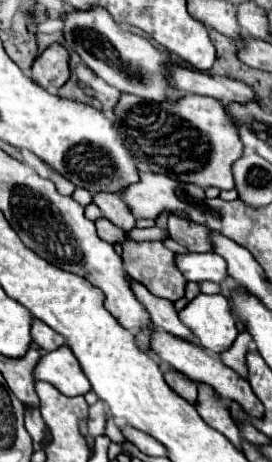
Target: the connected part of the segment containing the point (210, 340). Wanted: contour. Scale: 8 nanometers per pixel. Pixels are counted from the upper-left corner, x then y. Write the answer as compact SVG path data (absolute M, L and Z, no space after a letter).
M199 294L179 312L179 318L211 354L229 350L239 334L231 306L221 294Z

